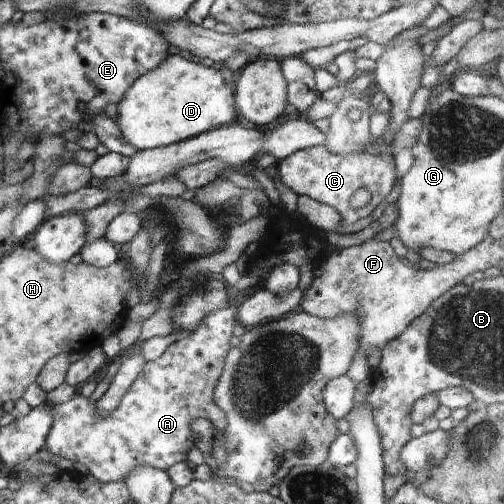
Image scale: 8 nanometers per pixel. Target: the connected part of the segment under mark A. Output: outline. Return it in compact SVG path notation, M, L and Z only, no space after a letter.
M230 289L229 297L236 300L234 306L213 311L188 335L177 338L166 352L153 361L145 361L144 368L128 387L120 404L108 415L107 419L96 414L95 405L90 405L88 398L77 392L75 398L60 404L50 403L53 421L49 430L46 447L60 458L78 462L86 466L89 474L101 483L125 481L137 467L152 467L167 471L172 465L186 460L186 454L193 446L191 424L195 418L204 417L211 420L219 431L225 429L227 422L225 412L216 406L213 399L214 389L225 365L226 355L230 352L232 330L239 320L236 319L242 296L249 295L250 290Z

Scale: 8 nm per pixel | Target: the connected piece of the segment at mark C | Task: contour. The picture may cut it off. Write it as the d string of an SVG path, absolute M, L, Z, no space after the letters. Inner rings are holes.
M320 145L293 152L290 156L278 161L276 167L282 184L285 184L298 195L308 195L318 202L334 207L342 216L345 225L339 225L338 232L346 232L346 226L356 222L362 216L369 216L377 206L390 194L392 187L398 182L399 174L394 164L394 156L390 154L370 155L368 152L351 155L336 154ZM366 188L370 198L363 209L350 205L356 190Z

